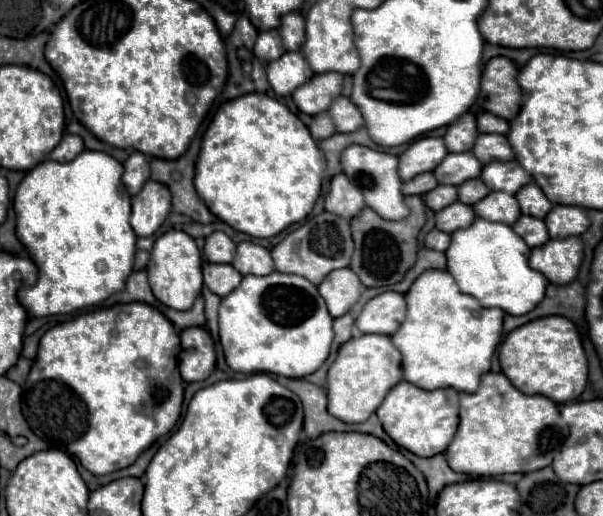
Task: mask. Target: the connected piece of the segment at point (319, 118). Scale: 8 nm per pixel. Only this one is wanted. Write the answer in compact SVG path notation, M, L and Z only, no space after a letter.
M327 112L313 116L313 122L311 122L309 130L311 130L311 136L315 140L325 140L327 136L335 134L335 126L333 126L333 122L331 122L331 118L329 118Z

